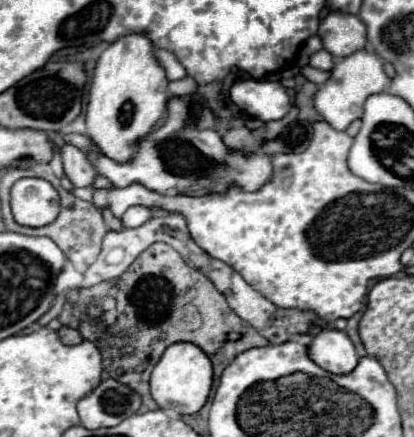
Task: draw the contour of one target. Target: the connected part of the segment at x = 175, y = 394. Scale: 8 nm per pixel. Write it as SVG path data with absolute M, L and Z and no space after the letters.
M192 343L170 345L150 375L150 393L160 409L174 409L180 415L198 413L212 389L212 363L202 349Z

